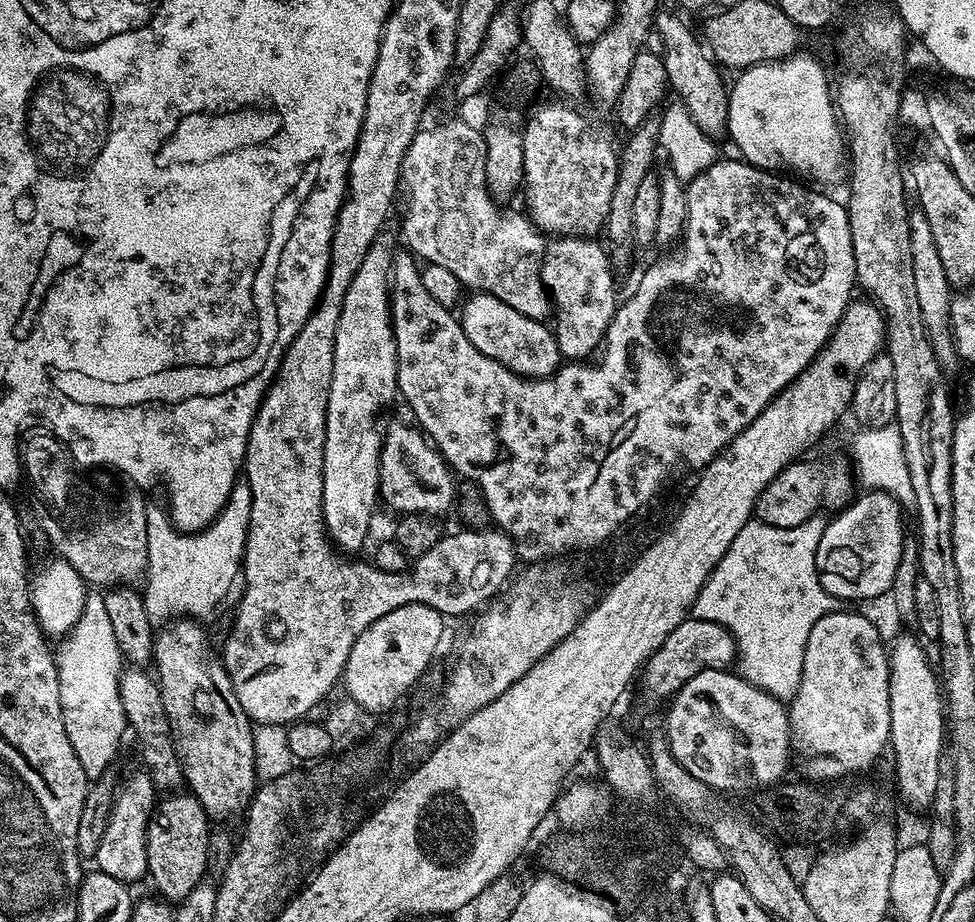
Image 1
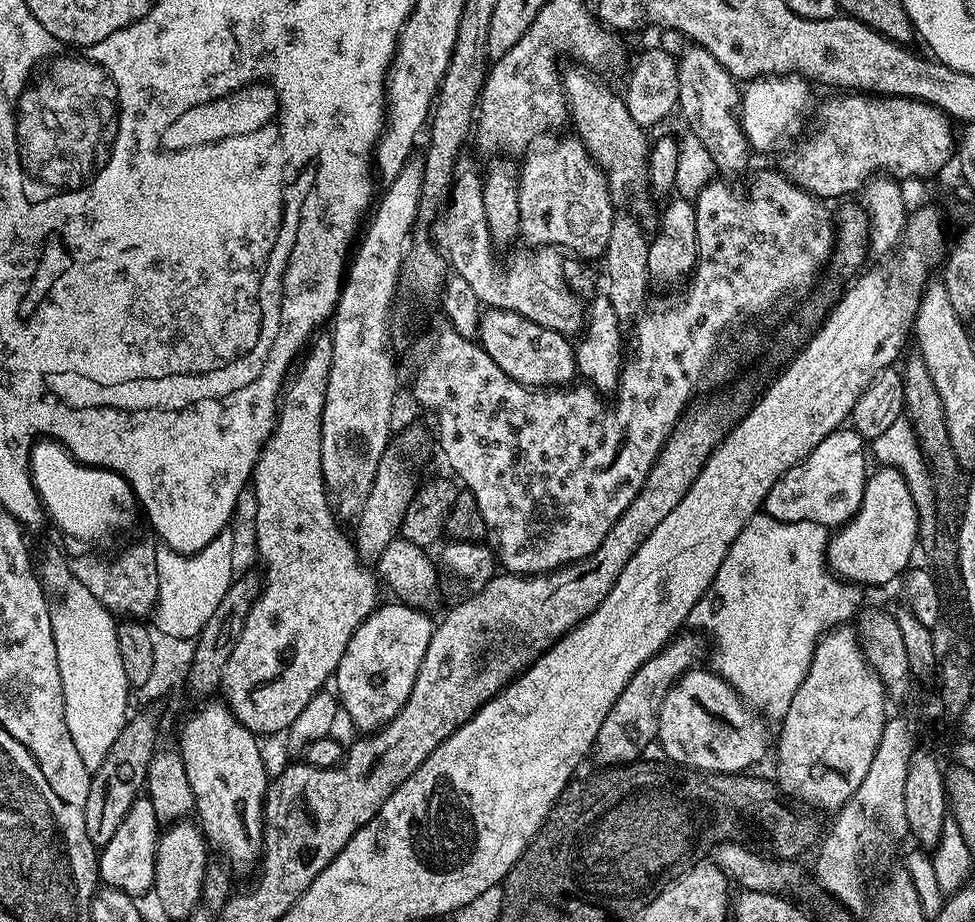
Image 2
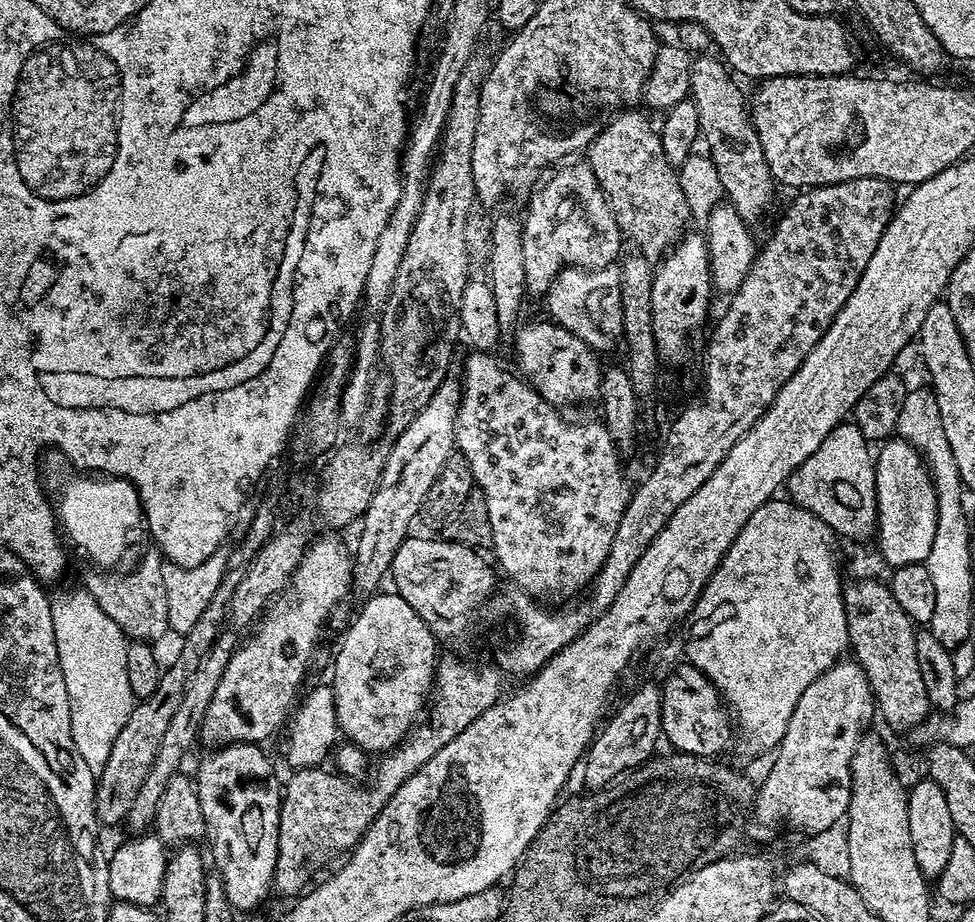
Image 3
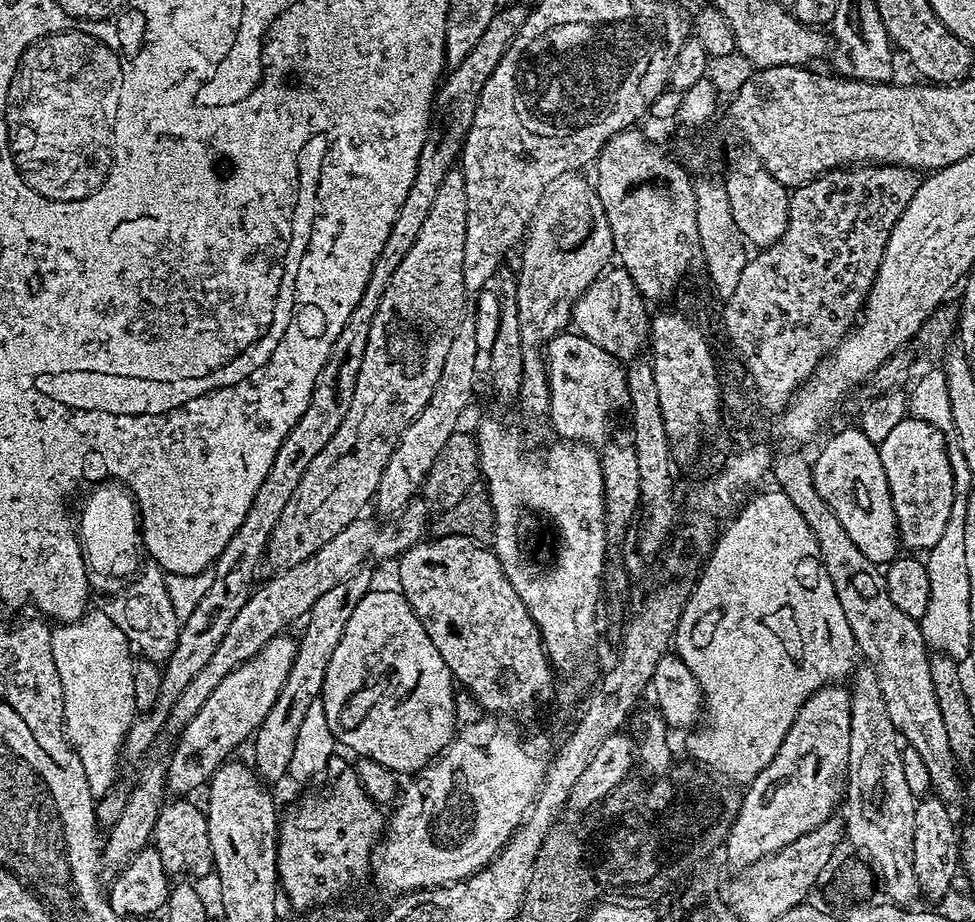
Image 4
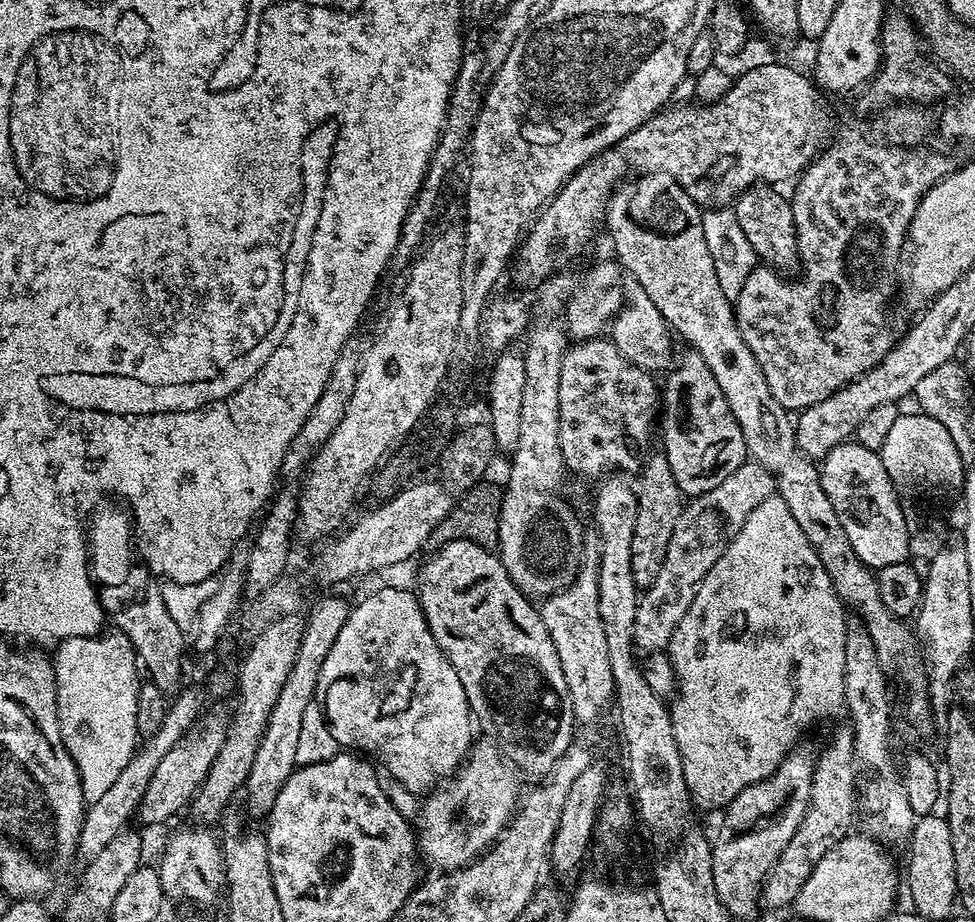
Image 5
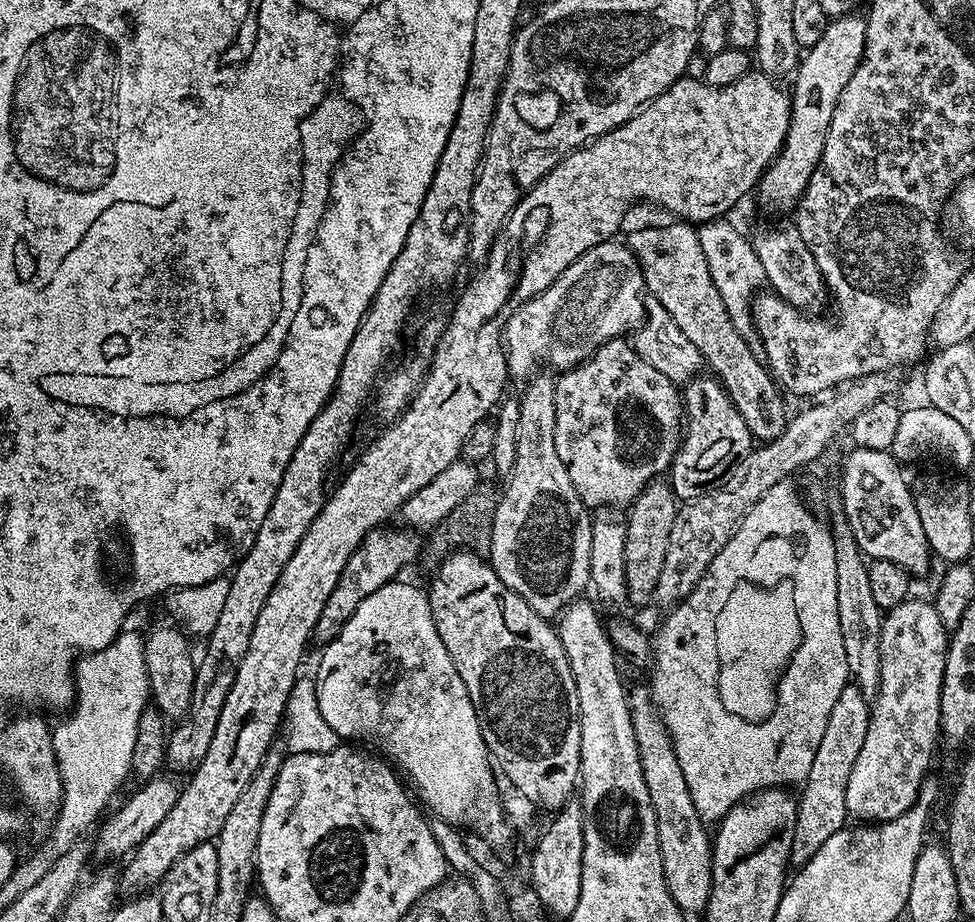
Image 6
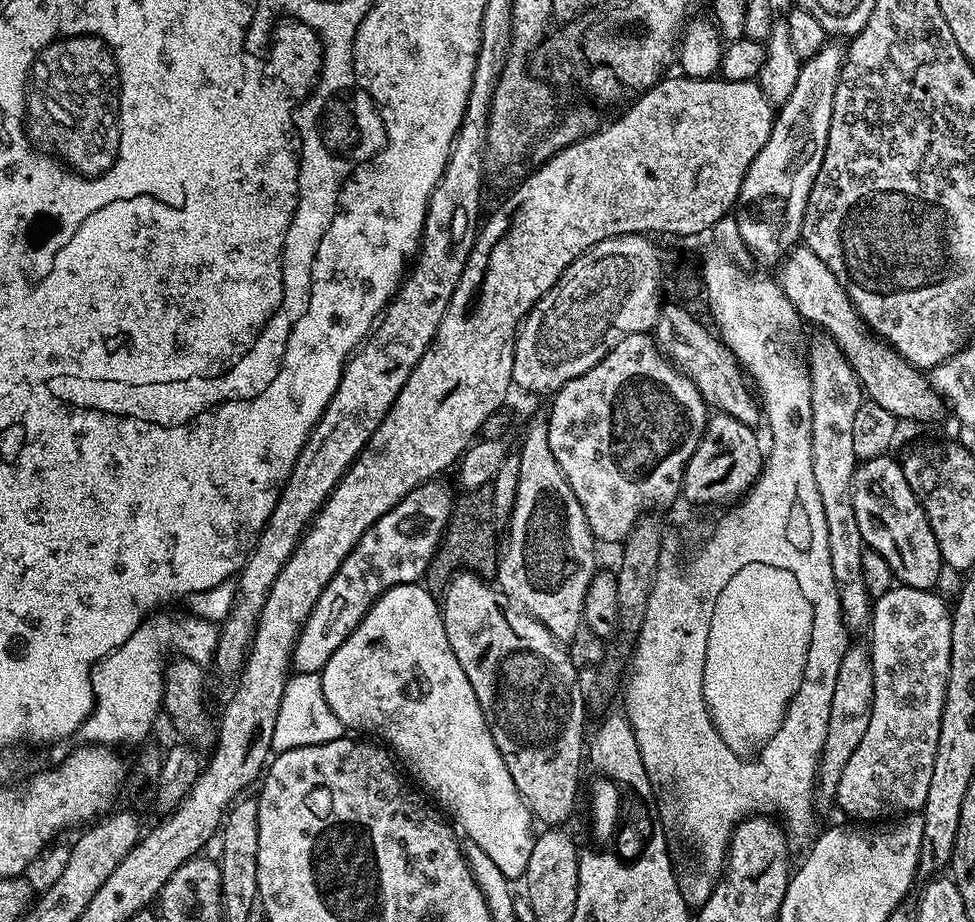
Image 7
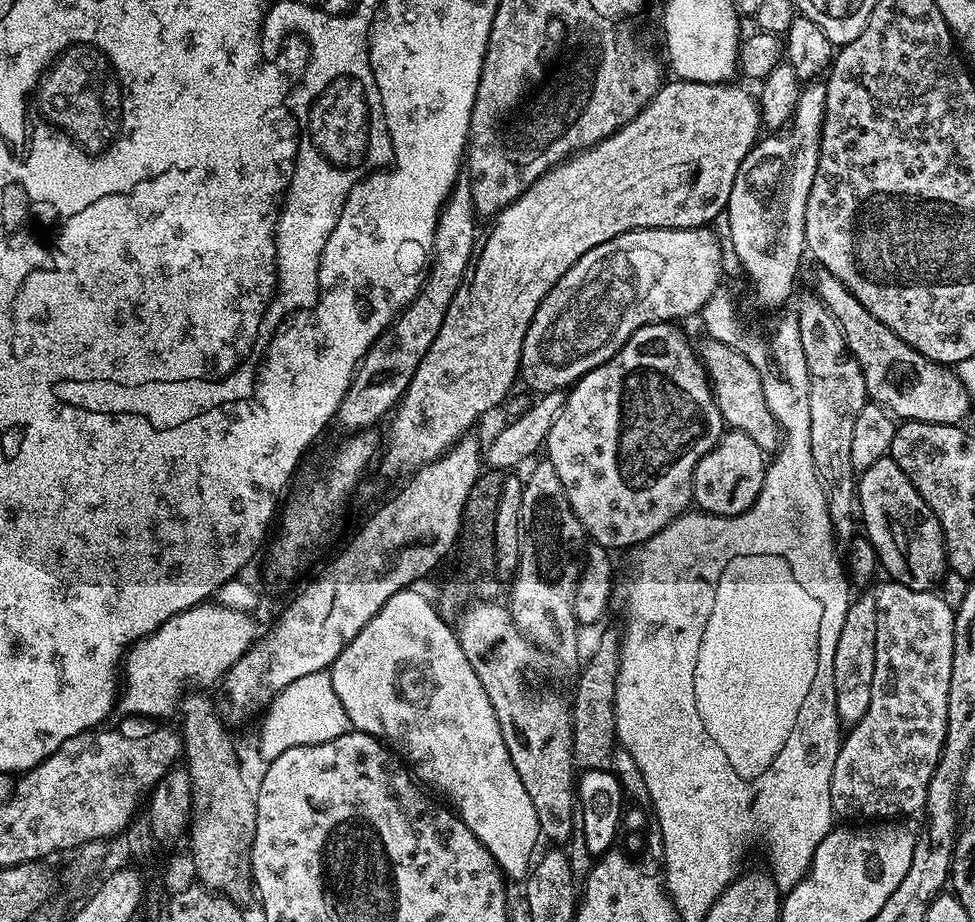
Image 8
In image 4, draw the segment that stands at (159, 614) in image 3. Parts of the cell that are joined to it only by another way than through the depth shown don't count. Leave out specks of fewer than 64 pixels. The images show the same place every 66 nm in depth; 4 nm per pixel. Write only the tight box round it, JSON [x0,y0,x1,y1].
[102,562,182,665]

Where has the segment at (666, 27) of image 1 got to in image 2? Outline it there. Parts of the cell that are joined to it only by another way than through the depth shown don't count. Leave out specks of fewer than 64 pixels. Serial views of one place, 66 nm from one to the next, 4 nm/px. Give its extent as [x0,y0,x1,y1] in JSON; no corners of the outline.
[677,46,754,178]

